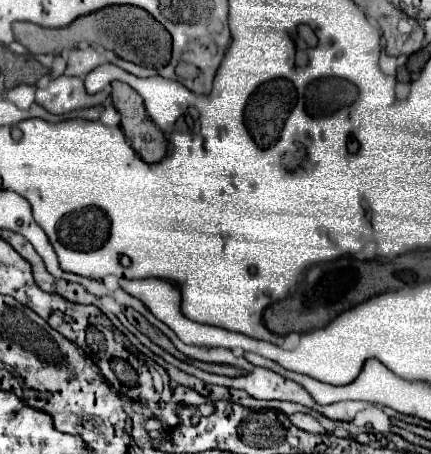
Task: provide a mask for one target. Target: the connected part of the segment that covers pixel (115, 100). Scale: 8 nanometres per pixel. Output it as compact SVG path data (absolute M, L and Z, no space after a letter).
M112 82L112 104L122 116L122 130L130 140L132 148L148 164L160 162L168 152L168 140L146 116L140 94L124 82Z

